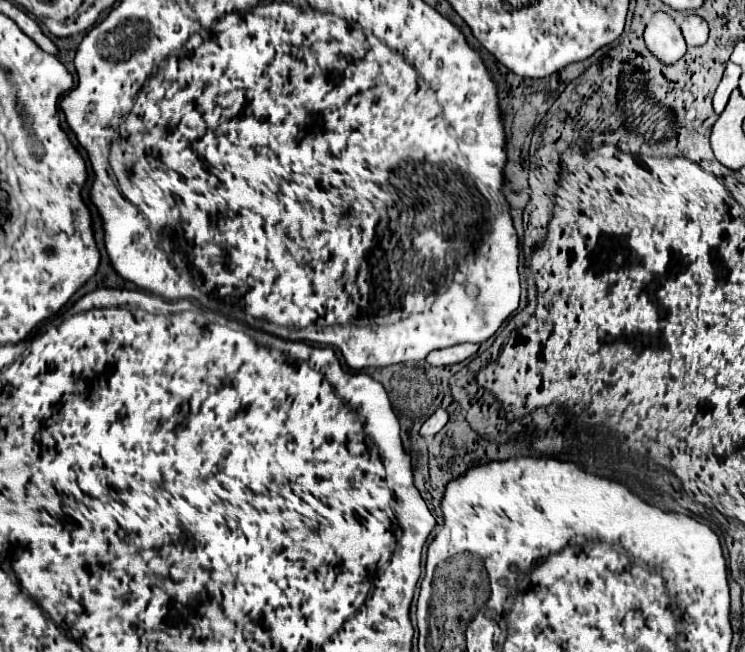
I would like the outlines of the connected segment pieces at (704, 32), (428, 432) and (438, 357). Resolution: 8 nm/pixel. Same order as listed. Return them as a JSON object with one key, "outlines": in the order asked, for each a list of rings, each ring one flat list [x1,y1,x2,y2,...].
{"outlines":[[[686,14,680,26,688,46,702,46,708,40,708,22,702,16]],[[438,408,438,410,422,424,420,434,422,434,422,436,434,436,446,422,448,422,448,412,446,412,444,408]],[[464,342,464,344,456,344,450,348,442,348,442,350,434,350,426,356,426,360,432,366,450,366,456,362,462,362,470,356,474,356,478,352,480,344,472,344,472,342]]]}

